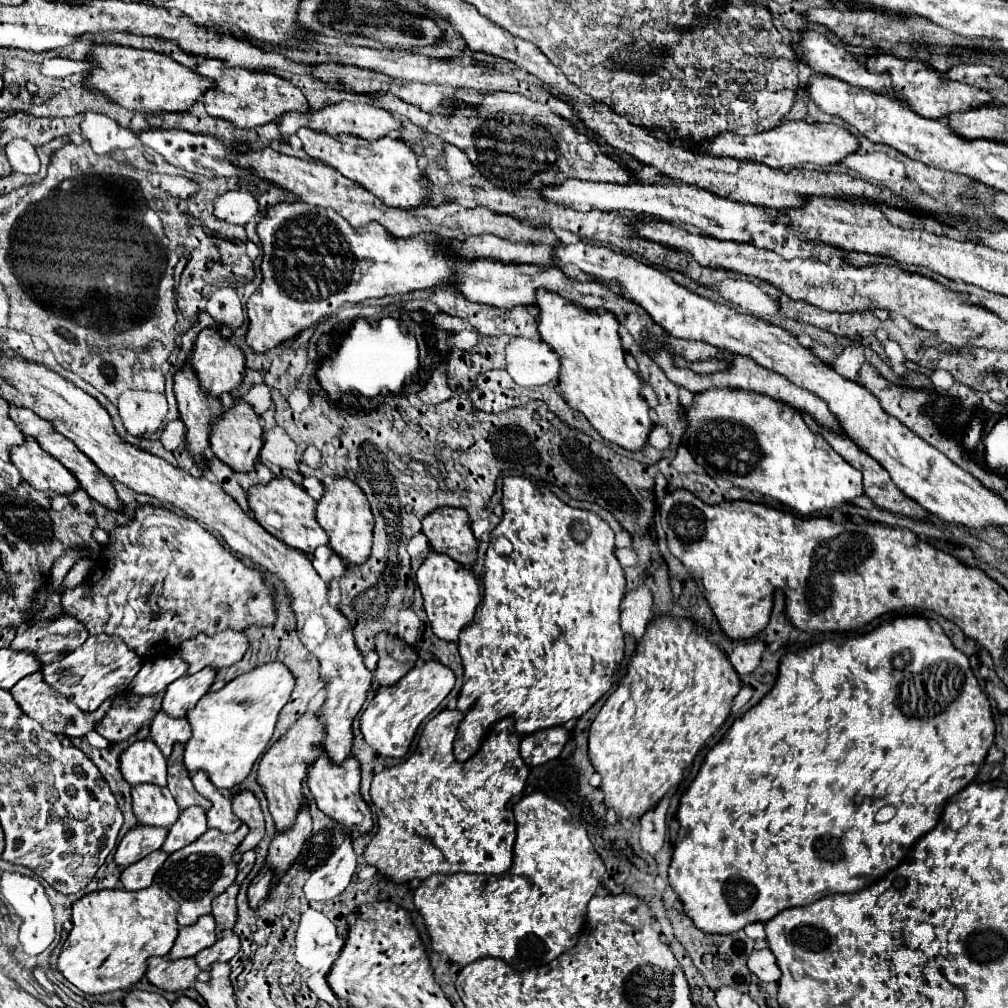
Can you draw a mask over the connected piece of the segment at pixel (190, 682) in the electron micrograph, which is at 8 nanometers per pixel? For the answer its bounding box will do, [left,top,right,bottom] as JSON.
[162,667,216,717]

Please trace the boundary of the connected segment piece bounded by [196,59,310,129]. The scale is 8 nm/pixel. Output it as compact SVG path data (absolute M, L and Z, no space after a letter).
M204 59L196 71L212 81L216 81L216 91L208 91L204 95L204 107L212 117L218 119L226 119L230 123L234 123L236 127L256 127L256 125L264 125L270 121L276 121L278 115L286 113L286 111L298 111L298 113L308 113L308 101L302 95L302 91L292 83L286 81L274 73L266 73L266 71L246 71L246 69L228 69L220 59Z

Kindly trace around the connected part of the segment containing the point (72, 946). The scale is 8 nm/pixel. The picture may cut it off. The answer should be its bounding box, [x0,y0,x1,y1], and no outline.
[58,885,180,995]

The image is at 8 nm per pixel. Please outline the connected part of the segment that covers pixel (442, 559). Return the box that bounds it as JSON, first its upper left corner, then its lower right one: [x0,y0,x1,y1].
[418,551,482,641]

